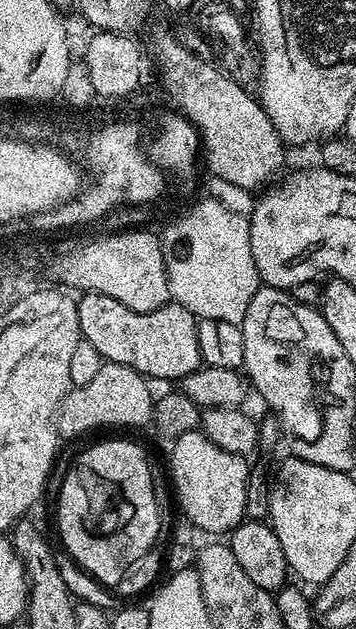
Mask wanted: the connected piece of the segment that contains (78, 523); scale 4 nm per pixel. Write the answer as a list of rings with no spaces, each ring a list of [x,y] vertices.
[[[102,440],[86,448],[74,460],[58,488],[58,532],[66,552],[102,584],[117,586],[124,578],[124,570],[136,562],[149,548],[159,542],[162,516],[158,513],[158,500],[154,497],[154,472],[150,460],[138,444],[130,440]]]

